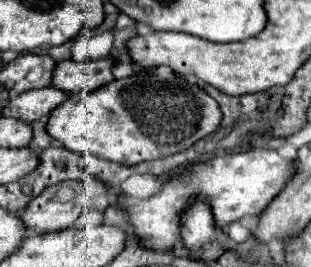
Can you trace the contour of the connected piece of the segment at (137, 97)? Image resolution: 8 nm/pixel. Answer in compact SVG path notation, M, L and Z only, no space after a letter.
M133 74L79 98L71 94L49 114L47 132L71 152L135 166L191 148L197 140L213 134L219 122L221 112L217 102L199 86Z

